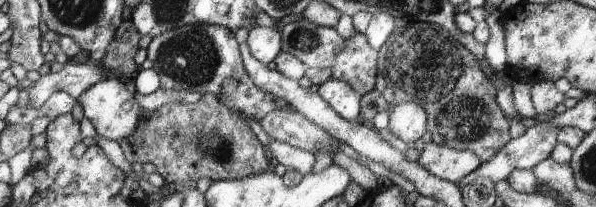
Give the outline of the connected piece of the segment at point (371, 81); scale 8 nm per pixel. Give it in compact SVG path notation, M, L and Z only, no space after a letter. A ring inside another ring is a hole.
M357 33L346 40L330 70L331 79L345 82L364 96L377 87L378 50L369 45L363 34Z

